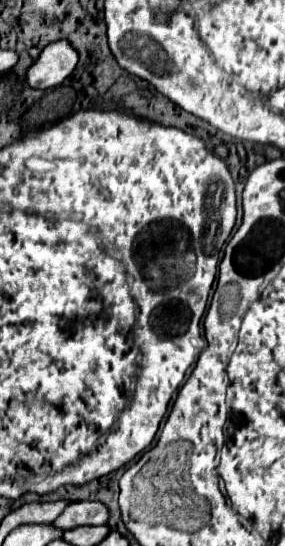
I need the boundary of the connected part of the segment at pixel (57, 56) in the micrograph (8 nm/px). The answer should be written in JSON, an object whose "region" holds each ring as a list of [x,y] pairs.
{"region":[[[56,41],[42,49],[40,57],[28,67],[26,83],[32,89],[50,89],[60,85],[76,67],[78,53],[68,41]]]}

